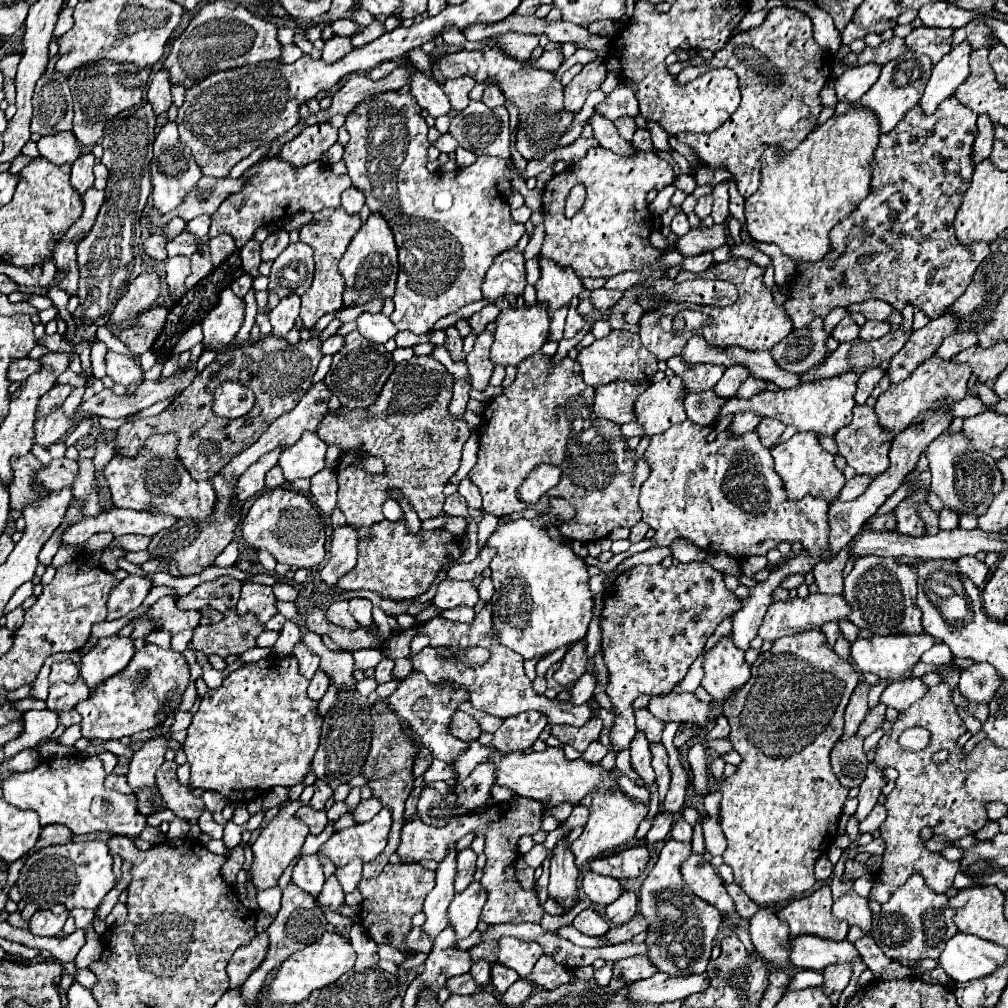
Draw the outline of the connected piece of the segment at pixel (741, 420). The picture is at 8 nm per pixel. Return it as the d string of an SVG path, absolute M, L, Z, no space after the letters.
M739 412L733 416L731 424L727 426L727 432L731 432L731 436L743 436L751 430L755 430L755 426L761 422L761 418L753 412Z

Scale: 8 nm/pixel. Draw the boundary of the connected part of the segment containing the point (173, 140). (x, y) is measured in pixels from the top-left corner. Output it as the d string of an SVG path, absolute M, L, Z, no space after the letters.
M167 122L159 130L149 170L151 170L151 184L153 184L153 190L151 190L153 206L155 206L155 210L159 210L159 214L167 214L167 212L175 210L181 204L183 196L187 196L187 192L191 192L191 188L195 188L195 184L201 180L203 174L201 174L195 158L191 156L191 150L179 142L179 132L177 132L175 122Z

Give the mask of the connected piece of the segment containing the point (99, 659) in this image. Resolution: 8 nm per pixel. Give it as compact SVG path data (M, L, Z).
M123 636L101 638L99 644L83 656L81 676L85 678L89 688L95 688L103 684L103 680L119 674L129 664L133 654L135 648L131 638Z

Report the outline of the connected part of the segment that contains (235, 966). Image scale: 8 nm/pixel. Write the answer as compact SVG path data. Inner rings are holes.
M267 932L257 934L247 946L241 946L233 958L227 964L227 976L229 976L229 988L239 988L247 976L261 964L265 950L267 950Z

